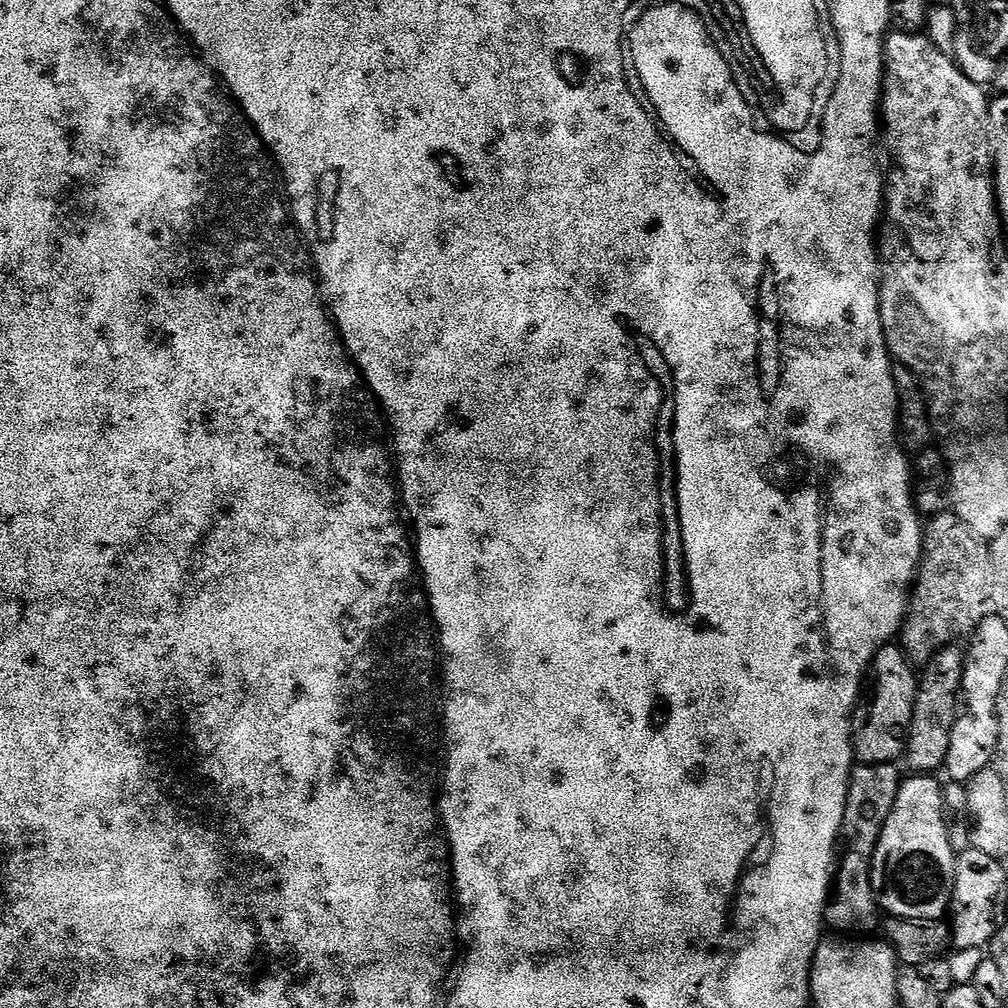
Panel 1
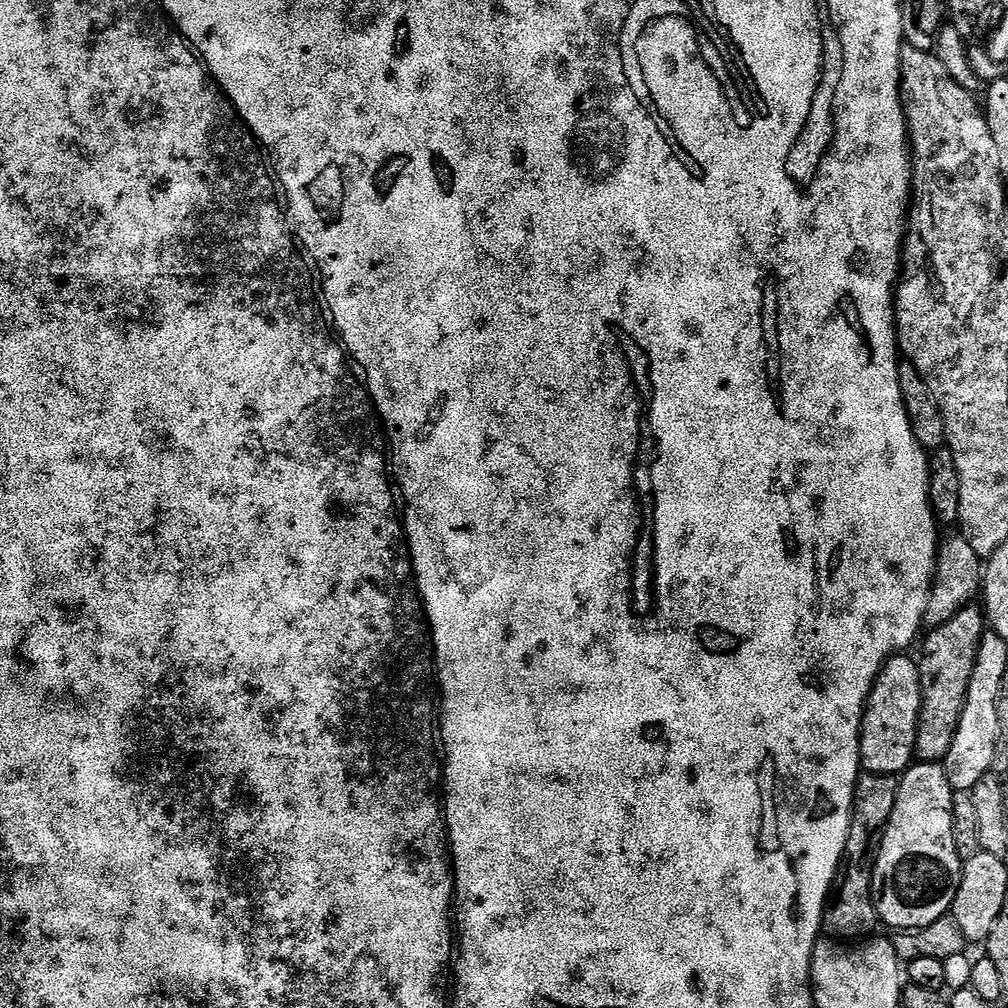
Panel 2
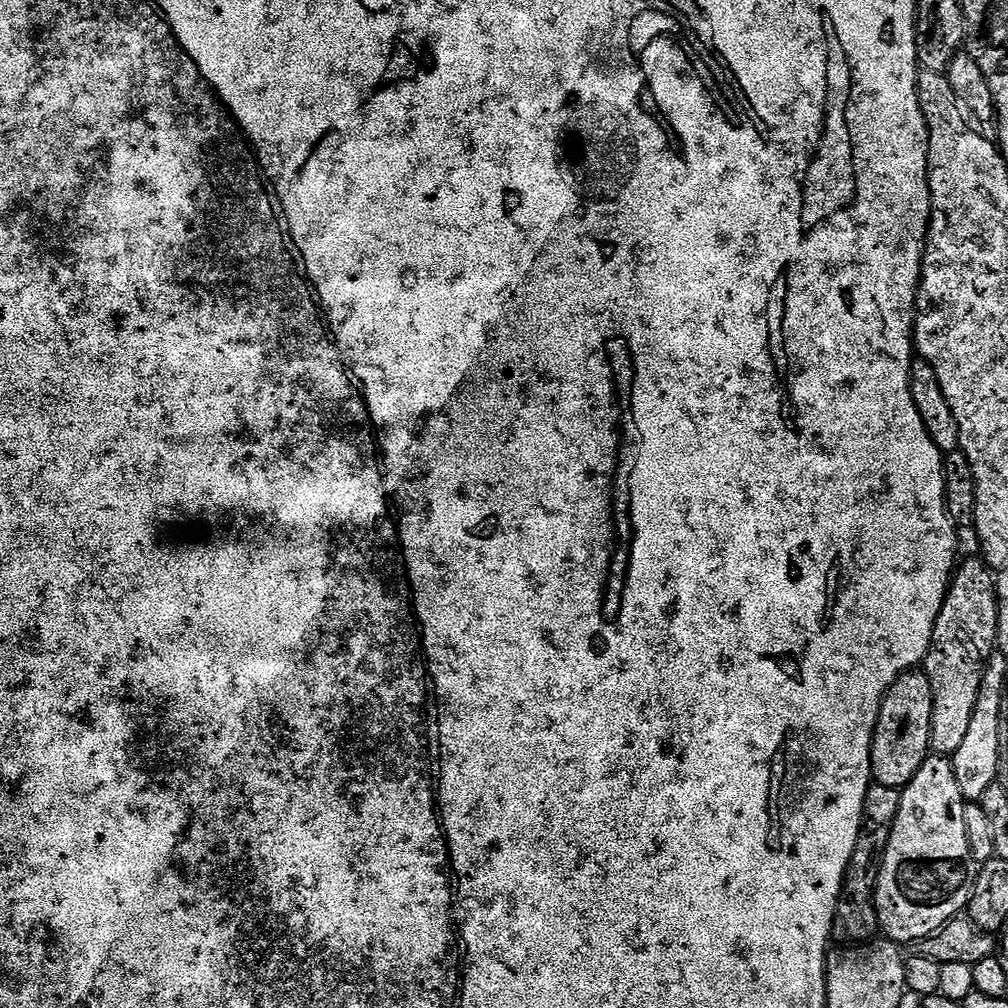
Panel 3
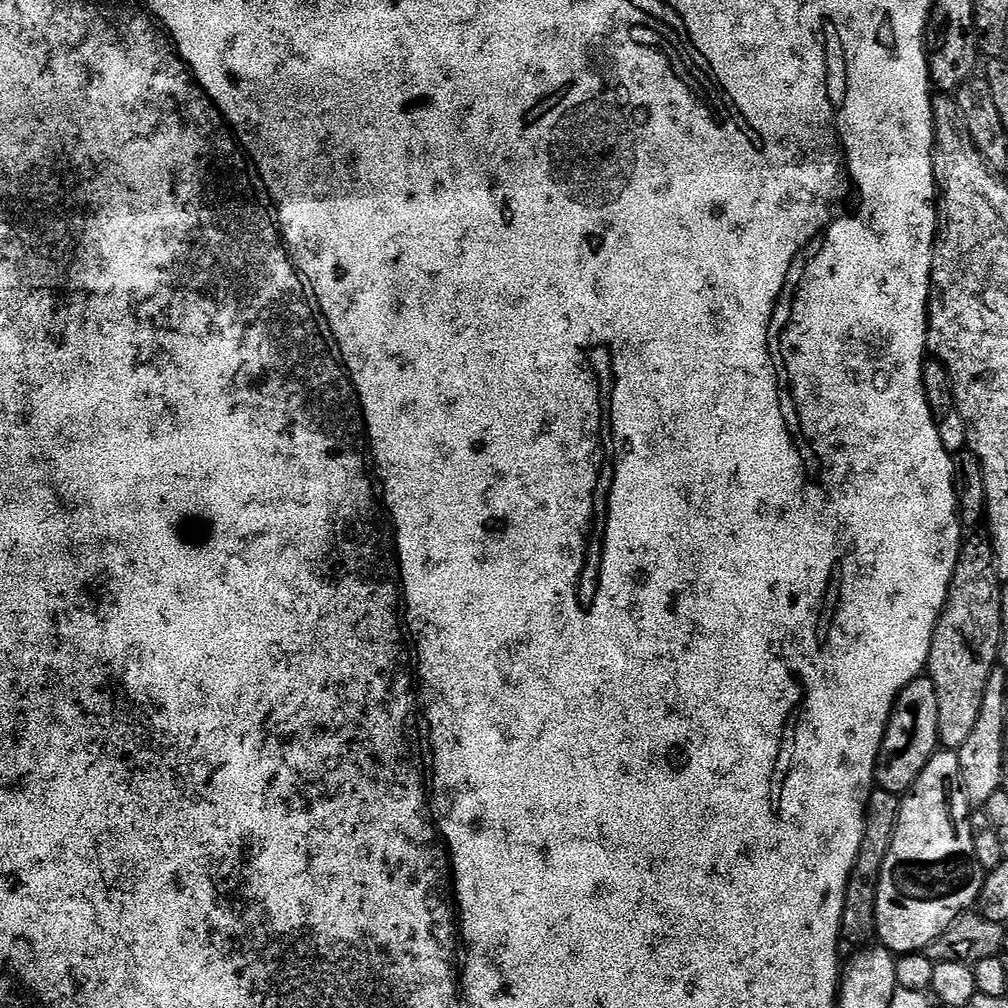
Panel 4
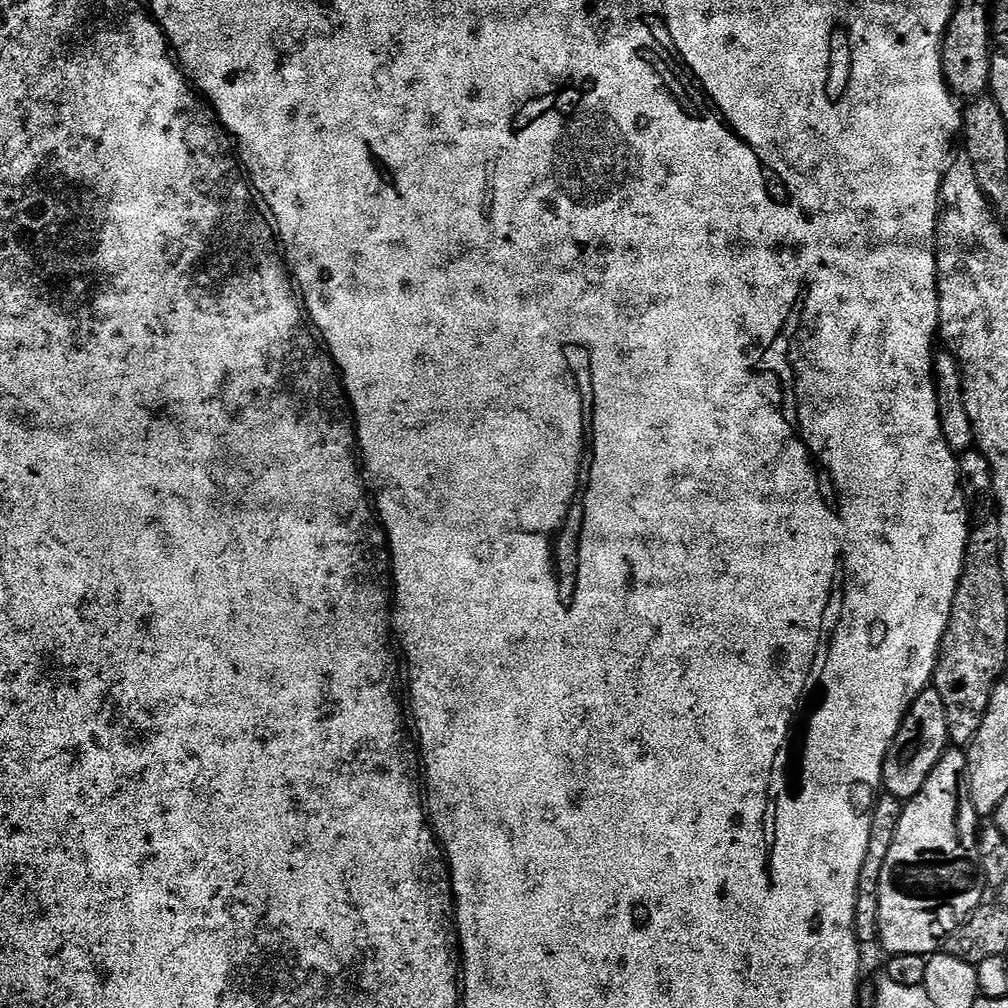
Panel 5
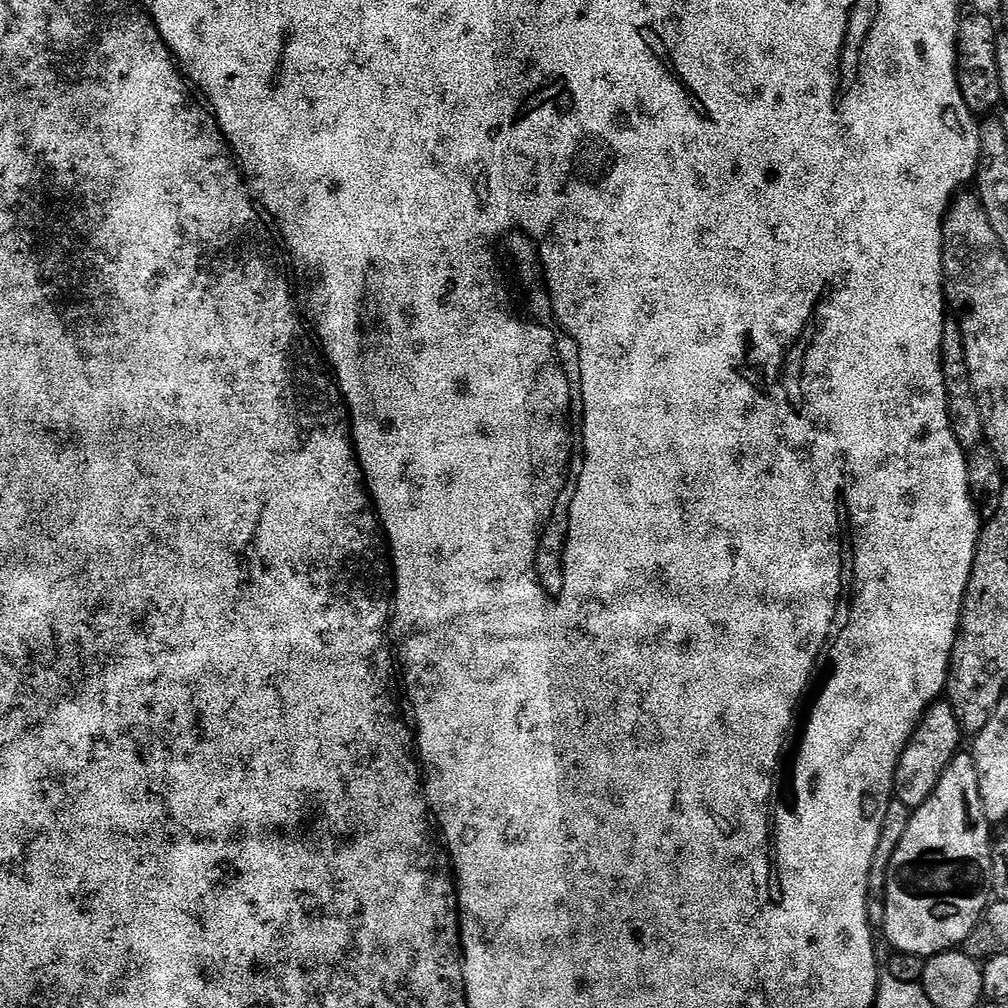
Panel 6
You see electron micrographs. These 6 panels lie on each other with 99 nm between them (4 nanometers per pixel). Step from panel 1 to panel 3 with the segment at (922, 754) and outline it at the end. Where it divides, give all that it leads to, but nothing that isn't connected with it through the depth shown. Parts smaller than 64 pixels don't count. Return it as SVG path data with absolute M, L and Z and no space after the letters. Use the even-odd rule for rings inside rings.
M961 559L953 571L952 582L936 619L930 650L925 654L922 665L922 670L928 675L934 702L930 738L931 751L935 755L951 758L970 730L970 718L978 702L984 668L996 648L996 581L993 569L983 559Z

